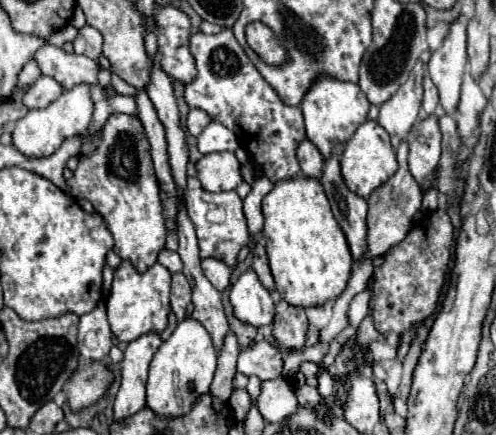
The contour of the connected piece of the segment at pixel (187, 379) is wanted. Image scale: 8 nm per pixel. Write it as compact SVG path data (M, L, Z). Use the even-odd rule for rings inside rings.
M186 317L168 341L156 351L150 363L150 375L146 381L146 405L160 417L174 419L190 413L190 409L200 401L212 383L216 371L216 349L208 331L198 323ZM194 385L194 389L190 389Z

